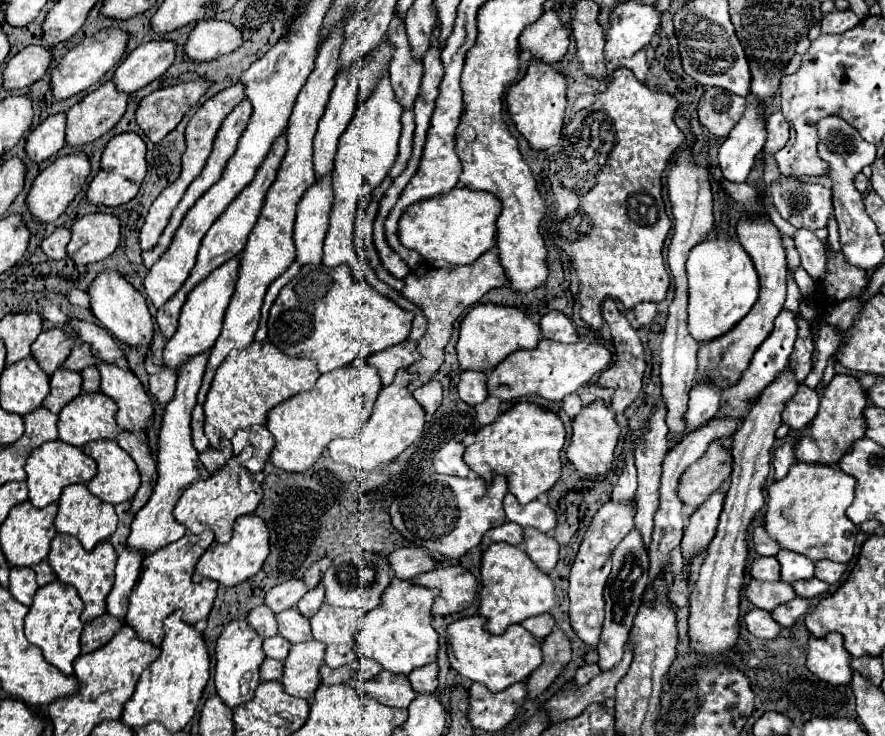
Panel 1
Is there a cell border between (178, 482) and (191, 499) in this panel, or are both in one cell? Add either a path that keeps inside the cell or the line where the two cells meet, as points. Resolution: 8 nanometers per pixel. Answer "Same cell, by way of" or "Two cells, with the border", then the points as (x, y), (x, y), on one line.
Two cells, with the border (182, 525), (173, 517), (173, 511), (175, 510), (175, 505), (179, 502), (179, 497), (193, 483), (209, 479), (209, 477)

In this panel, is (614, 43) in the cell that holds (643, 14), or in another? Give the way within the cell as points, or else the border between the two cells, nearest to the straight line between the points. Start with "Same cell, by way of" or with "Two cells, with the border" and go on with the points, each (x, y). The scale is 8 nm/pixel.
Same cell, by way of (616, 37)

